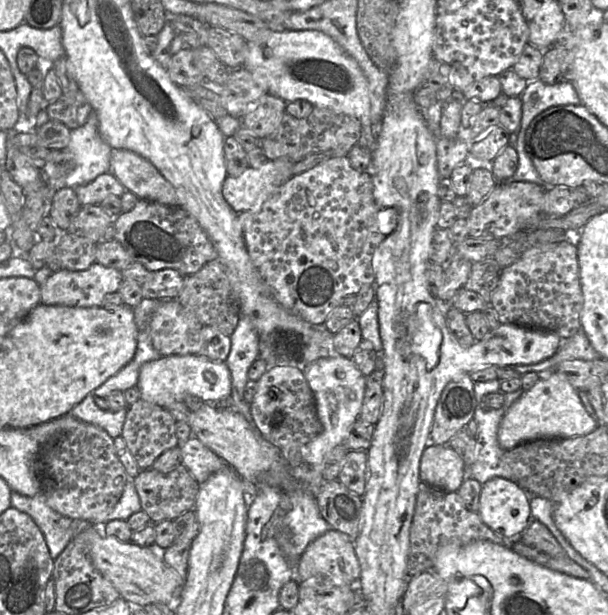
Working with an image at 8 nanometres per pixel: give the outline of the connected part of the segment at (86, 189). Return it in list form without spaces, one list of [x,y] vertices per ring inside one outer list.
[[[111,173],[100,174],[88,184],[77,186],[74,189],[81,205],[99,205],[109,195],[121,197],[126,188]]]

